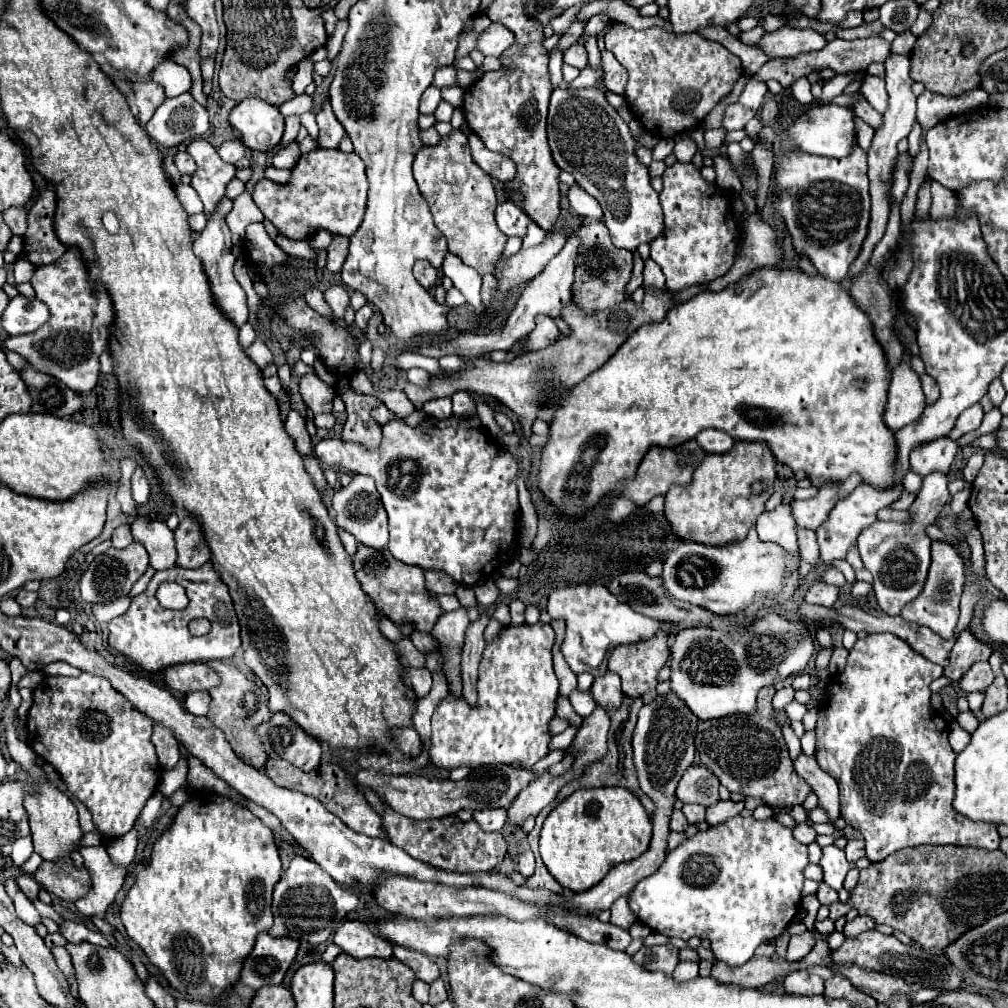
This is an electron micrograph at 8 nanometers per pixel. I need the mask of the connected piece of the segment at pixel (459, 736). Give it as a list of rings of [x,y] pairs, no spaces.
[[[522,624],[506,626],[494,642],[486,644],[480,678],[478,678],[478,708],[466,706],[464,698],[444,698],[432,716],[432,742],[428,754],[432,762],[440,768],[456,768],[462,764],[482,766],[482,764],[512,764],[520,762],[524,768],[534,766],[540,758],[548,754],[548,744],[552,736],[548,734],[548,722],[556,710],[558,698],[558,678],[552,668],[552,644],[554,630],[550,624]]]

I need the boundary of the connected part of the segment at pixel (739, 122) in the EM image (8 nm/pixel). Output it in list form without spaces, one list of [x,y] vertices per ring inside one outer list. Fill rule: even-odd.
[[[732,104],[726,108],[726,116],[724,116],[724,128],[730,130],[740,130],[746,126],[748,120],[752,120],[756,116],[754,110],[744,108],[742,104]]]

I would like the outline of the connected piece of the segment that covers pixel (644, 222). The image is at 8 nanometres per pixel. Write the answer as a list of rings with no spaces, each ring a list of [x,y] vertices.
[[[558,86],[550,98],[550,112],[548,112],[548,142],[554,156],[554,162],[560,170],[570,172],[578,186],[586,190],[590,196],[598,200],[604,212],[604,222],[610,230],[612,242],[618,248],[634,252],[640,244],[652,242],[664,228],[664,214],[658,202],[658,194],[650,186],[650,174],[644,164],[636,158],[636,140],[630,134],[628,124],[620,118],[618,110],[610,106],[606,100],[606,88],[592,86],[592,88],[570,88]]]

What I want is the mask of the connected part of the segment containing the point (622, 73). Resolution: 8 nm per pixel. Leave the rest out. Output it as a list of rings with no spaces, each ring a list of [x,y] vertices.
[[[602,50],[602,68],[604,68],[604,84],[610,92],[624,96],[626,94],[626,82],[628,82],[628,72],[624,66],[614,58],[612,52]]]

